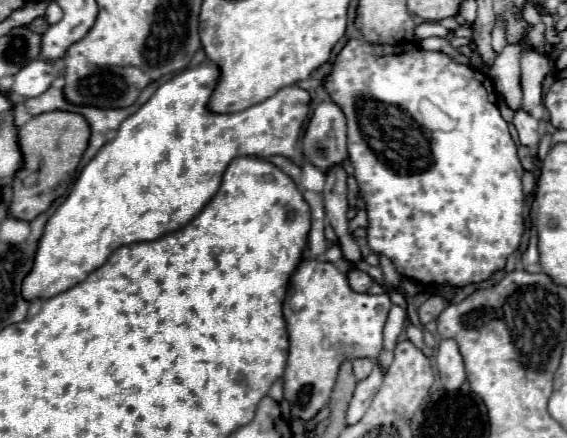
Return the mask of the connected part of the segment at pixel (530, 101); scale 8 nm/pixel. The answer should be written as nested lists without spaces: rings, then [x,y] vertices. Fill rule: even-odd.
[[[533,48],[523,50],[521,58],[521,84],[523,84],[523,110],[527,114],[533,112],[535,106],[541,104],[541,82],[545,72],[551,70],[551,62],[537,54]]]

